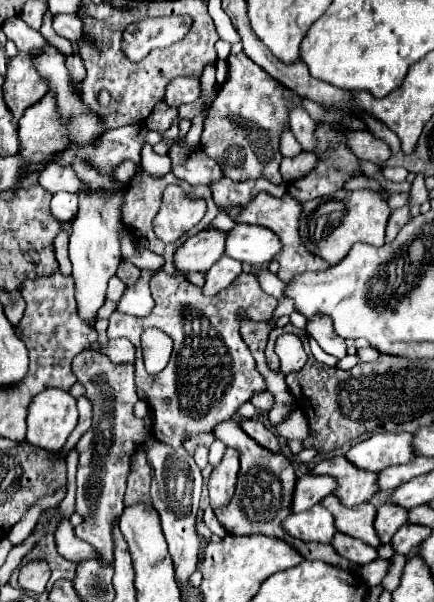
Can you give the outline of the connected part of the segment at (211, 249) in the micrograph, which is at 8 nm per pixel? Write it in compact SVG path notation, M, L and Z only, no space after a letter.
M208 228L190 236L176 252L174 262L184 272L208 272L220 256L224 256L226 232Z

